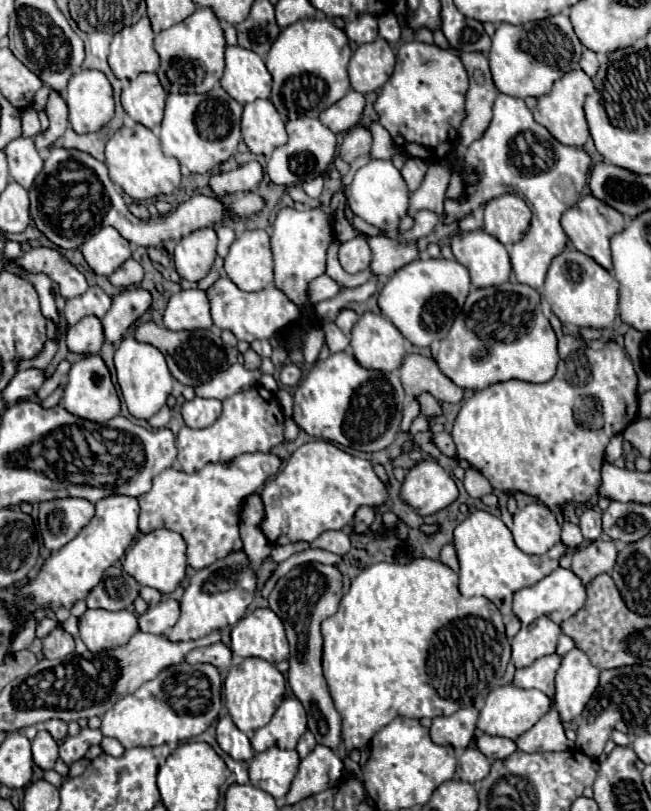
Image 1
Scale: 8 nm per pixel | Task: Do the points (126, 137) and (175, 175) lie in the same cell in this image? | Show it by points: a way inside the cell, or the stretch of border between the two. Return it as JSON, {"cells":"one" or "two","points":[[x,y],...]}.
{"cells":"one","points":[[152,151]]}

